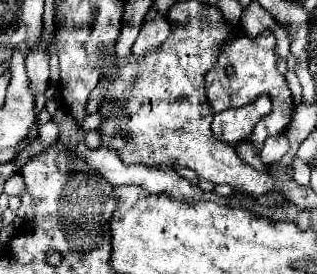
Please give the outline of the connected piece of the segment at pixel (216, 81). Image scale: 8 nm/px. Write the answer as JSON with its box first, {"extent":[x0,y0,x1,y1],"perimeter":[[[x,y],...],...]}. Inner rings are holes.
{"extent":[206,31,294,143],"perimeter":[[[270,31],[260,33],[258,37],[238,35],[224,45],[222,53],[218,55],[216,67],[206,73],[206,95],[208,95],[208,101],[214,109],[214,113],[254,103],[260,95],[270,97],[272,111],[256,123],[256,127],[250,135],[250,143],[258,143],[258,137],[262,137],[262,143],[264,143],[266,137],[284,133],[284,129],[288,127],[292,113],[294,113],[292,95],[290,95],[284,75],[278,71],[278,59],[276,59],[274,49],[276,49],[276,37]],[[228,65],[232,67],[232,73],[226,73]]]}

